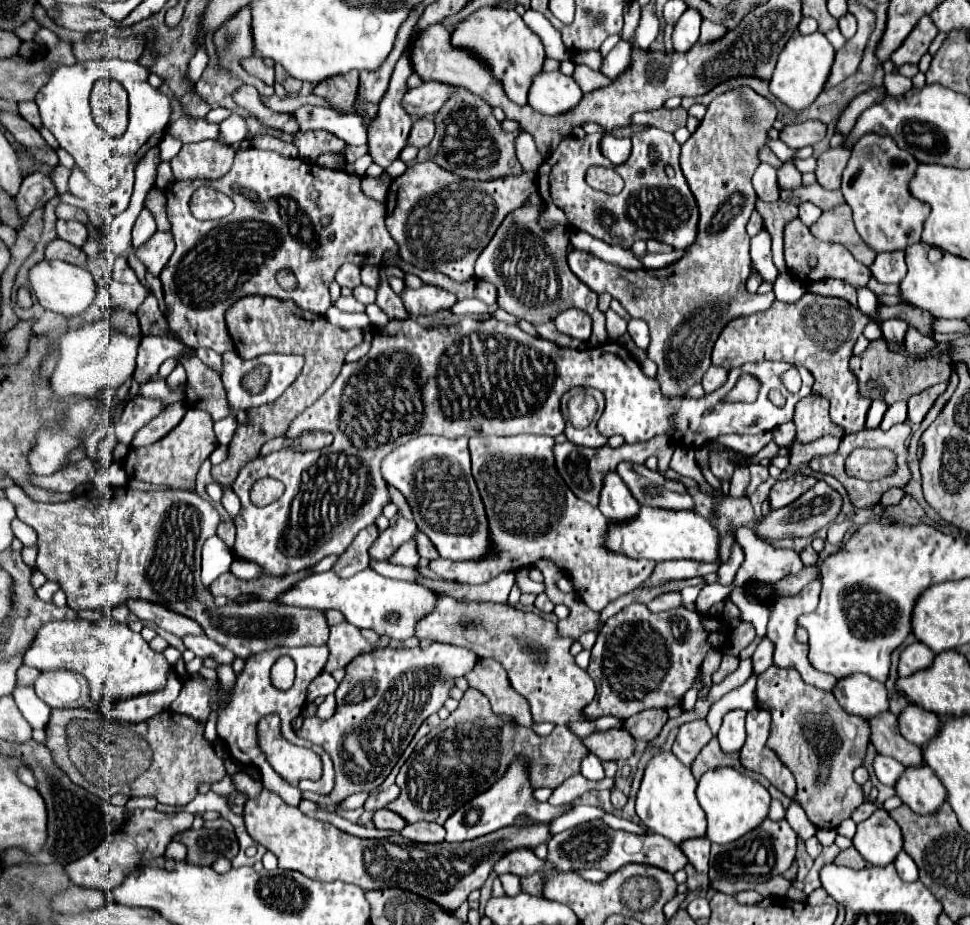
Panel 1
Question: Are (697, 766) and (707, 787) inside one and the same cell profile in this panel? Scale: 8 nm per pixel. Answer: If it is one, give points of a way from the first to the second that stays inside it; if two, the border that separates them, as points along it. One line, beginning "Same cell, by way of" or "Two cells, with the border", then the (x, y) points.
Two cells, with the border (697, 779), (700, 779), (708, 770), (730, 767), (739, 770), (742, 774), (750, 775), (756, 782), (765, 786)

